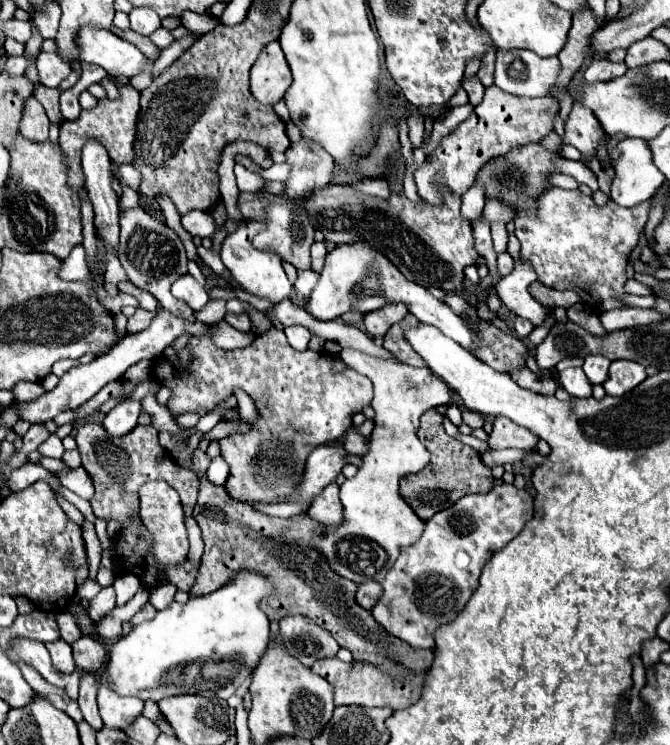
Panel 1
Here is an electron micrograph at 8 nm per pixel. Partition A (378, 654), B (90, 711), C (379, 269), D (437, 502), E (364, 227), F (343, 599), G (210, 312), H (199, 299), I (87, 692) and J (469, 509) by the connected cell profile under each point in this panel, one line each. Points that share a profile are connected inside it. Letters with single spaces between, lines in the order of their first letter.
A F
B I
C
D
E
G
H
J

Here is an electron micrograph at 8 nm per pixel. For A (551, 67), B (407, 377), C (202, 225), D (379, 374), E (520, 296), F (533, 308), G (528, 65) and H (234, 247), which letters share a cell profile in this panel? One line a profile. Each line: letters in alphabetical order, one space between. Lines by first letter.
A G
B D
C
E F
H

